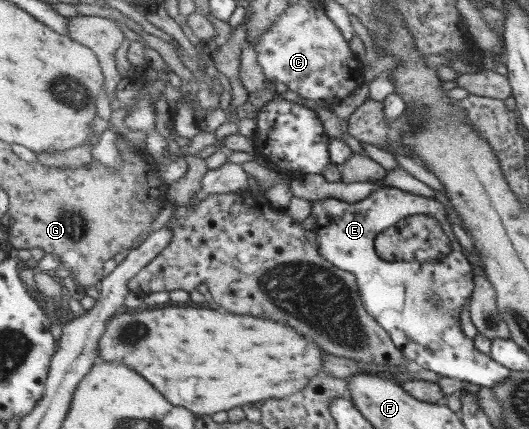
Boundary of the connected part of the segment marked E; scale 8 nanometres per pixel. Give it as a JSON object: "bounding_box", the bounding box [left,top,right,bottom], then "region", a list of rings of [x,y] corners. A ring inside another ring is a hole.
{"bounding_box":[311,186,513,388],"region":[[[385,186],[375,190],[371,197],[366,200],[349,203],[347,199],[327,198],[311,202],[315,224],[313,228],[319,235],[319,252],[327,257],[328,261],[345,271],[353,273],[358,280],[358,288],[362,296],[363,304],[371,313],[371,316],[378,320],[384,329],[390,334],[397,348],[402,349],[407,358],[414,360],[418,365],[427,370],[439,373],[443,377],[458,379],[461,383],[473,383],[479,387],[495,388],[499,384],[509,379],[513,371],[496,361],[489,354],[483,354],[475,348],[473,340],[463,334],[459,324],[459,314],[463,306],[471,304],[471,296],[475,292],[475,268],[471,264],[467,254],[463,252],[463,246],[459,244],[457,236],[453,234],[451,222],[447,221],[447,213],[443,204],[435,199],[415,196],[400,190],[399,188]],[[425,214],[433,216],[442,224],[446,225],[451,240],[453,251],[442,257],[435,258],[433,262],[421,262],[412,260],[411,262],[387,262],[380,258],[375,250],[375,239],[379,233],[397,224],[401,219]]]}

